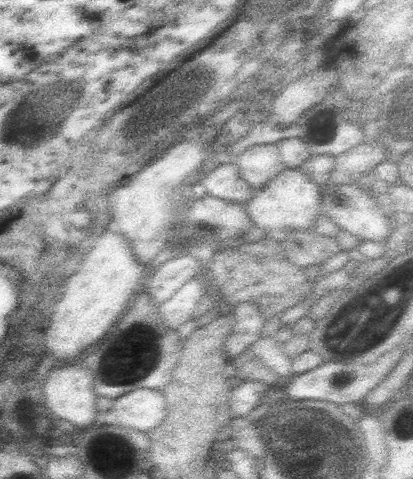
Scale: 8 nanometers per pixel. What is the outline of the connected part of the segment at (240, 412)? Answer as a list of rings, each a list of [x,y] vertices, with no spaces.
[[[250,380],[234,388],[230,396],[232,418],[246,418],[248,414],[256,414],[256,410],[263,406],[262,401],[266,397],[266,392],[268,386],[262,380]]]

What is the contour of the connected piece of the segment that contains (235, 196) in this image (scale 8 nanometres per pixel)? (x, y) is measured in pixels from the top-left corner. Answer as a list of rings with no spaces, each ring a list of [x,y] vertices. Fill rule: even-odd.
[[[230,162],[226,166],[218,166],[202,180],[202,184],[208,188],[210,196],[218,196],[224,200],[248,202],[252,198],[252,190],[242,180],[236,162]]]

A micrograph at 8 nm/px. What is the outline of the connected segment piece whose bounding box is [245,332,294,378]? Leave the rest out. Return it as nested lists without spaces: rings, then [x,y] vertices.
[[[272,332],[272,334],[274,336],[258,338],[245,352],[252,352],[256,358],[264,360],[266,366],[272,368],[277,376],[294,378],[292,358],[286,354],[285,343],[278,341],[276,332]]]

